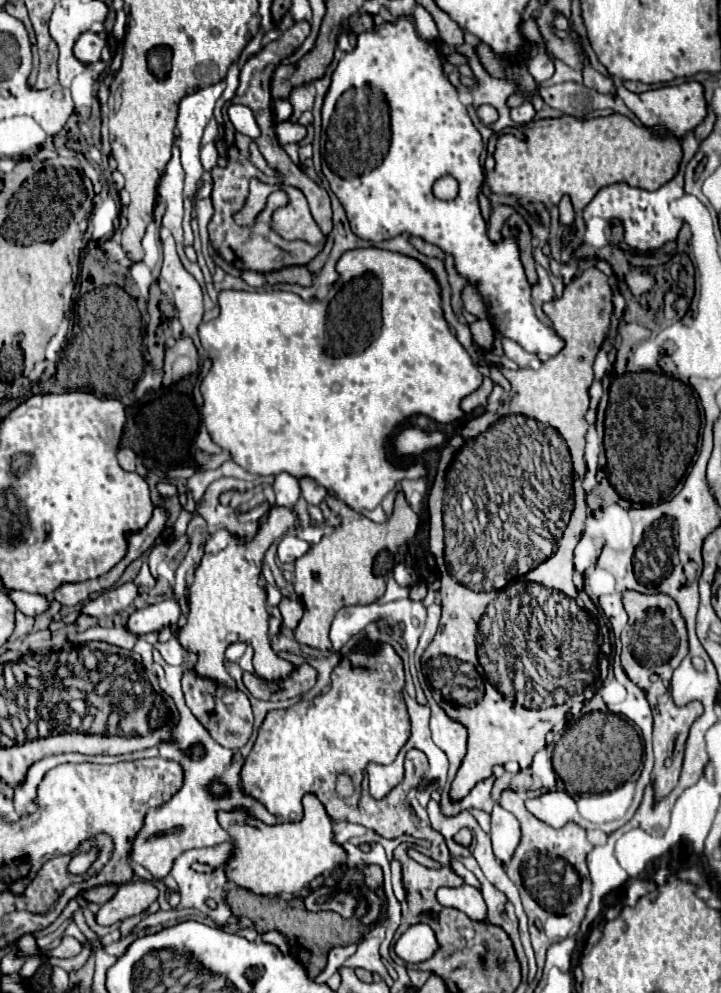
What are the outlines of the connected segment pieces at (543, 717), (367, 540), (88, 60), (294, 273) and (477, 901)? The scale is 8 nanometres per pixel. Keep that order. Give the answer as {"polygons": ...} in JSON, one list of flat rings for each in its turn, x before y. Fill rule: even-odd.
{"polygons":[[[442,706,448,716,454,720,460,720,462,724,468,724,468,752,456,772,456,778,450,788,450,798,460,800,464,798,478,780,484,780,492,774,494,764,506,764,510,760,516,760,520,768,528,768,532,762,532,756,544,748,546,734,552,730,554,720,558,720,562,714,566,714,566,708,570,706,550,706,550,708,524,708,524,706]],[[404,492,396,494,394,514,384,524,368,520,332,494,326,494,326,502,332,511,342,516,342,524,316,546,310,546,310,550,294,564,294,592,300,594,304,604,304,616,296,626,296,642,302,646,318,648,320,652,332,649,330,624,342,606,370,604,384,594,386,578,398,562,398,548,408,538,414,538,418,528,418,516,408,506],[312,572,318,574,318,580,312,578]],[[84,32,74,44,74,56,84,64,92,64,100,60,102,48,104,48,104,40,98,34]],[[290,266,282,268,276,272,266,274,268,284,278,284,278,282,288,282,288,284,300,284,300,286,310,286,312,284,312,274,304,266]],[[474,886,451,888,441,887,437,890,438,902,444,907,453,907,464,914,468,914,472,920,486,920,486,904,482,900,482,894]]]}

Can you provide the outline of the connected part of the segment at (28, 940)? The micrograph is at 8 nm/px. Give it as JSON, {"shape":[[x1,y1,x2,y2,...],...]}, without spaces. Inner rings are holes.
{"shape":[[32,934,22,936,22,938,16,942,16,948,20,950,20,954,26,954,26,956,40,954,40,948,36,946,36,940,34,940,34,936,32,936]]}

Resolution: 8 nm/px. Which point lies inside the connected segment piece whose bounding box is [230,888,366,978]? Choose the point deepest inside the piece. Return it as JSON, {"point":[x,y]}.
{"point":[310,935]}

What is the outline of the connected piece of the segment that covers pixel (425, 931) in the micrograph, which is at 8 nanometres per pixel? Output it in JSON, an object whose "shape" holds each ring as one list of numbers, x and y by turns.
{"shape":[[412,924,396,942,396,954,410,964,424,962,436,954,440,948,434,930,428,924]]}

